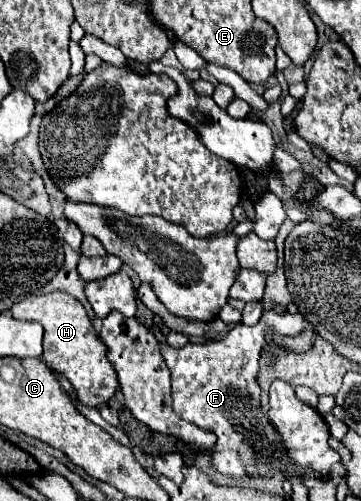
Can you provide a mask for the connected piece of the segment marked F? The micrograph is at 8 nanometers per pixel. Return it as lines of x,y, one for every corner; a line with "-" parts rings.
267,311
257,325
235,325
223,339
213,343
187,343
179,349
167,343
159,345
159,351
171,371
173,411
177,411
181,419
217,437
217,443
203,453
211,457
211,463
219,473
241,481
247,477
245,473
263,471
271,463
279,469
297,469
279,431
261,409
261,387
257,383
257,375
259,353
265,345
265,329
273,329
273,333
279,335
299,335
307,327
309,321
301,313

